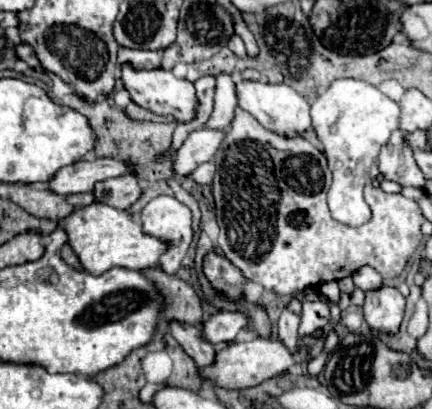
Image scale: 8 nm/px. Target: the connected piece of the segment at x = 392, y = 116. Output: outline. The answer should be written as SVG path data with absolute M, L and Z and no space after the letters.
M336 79L328 89L320 91L310 107L312 127L324 145L328 167L332 169L332 185L328 191L328 207L336 221L358 227L370 219L370 207L364 201L364 185L368 169L378 157L378 151L388 143L390 133L398 127L398 103L380 93L374 85L358 79Z

